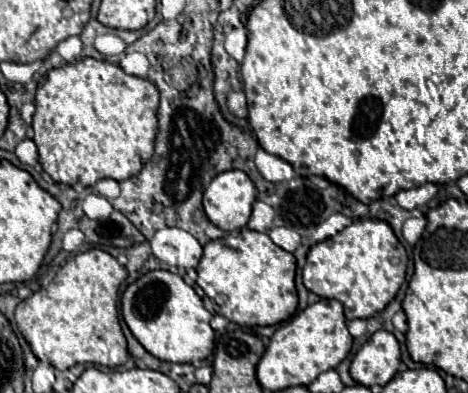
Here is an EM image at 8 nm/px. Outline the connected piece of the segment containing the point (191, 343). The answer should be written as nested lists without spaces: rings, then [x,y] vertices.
[[[152,270],[138,278],[134,284],[130,284],[122,294],[122,316],[136,340],[158,360],[196,362],[206,360],[214,350],[214,330],[210,328],[212,314],[204,308],[204,302],[194,292],[194,288],[188,286],[178,274],[172,274],[168,270]]]

